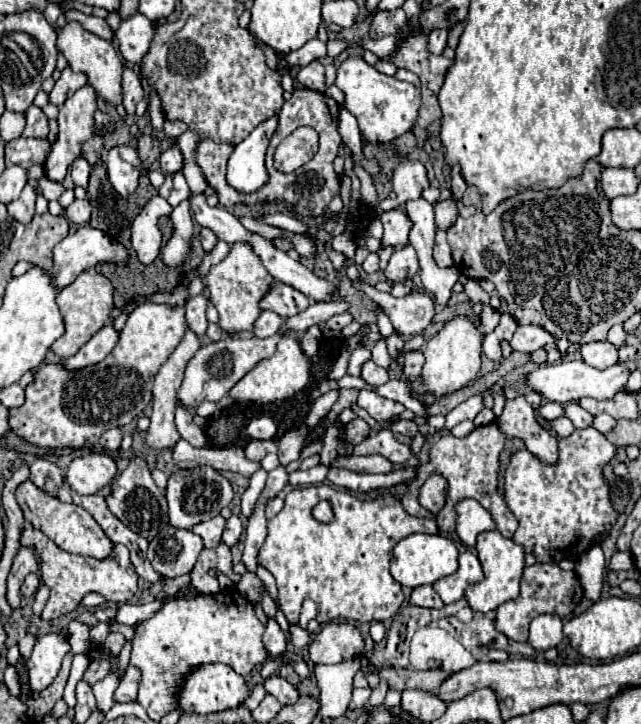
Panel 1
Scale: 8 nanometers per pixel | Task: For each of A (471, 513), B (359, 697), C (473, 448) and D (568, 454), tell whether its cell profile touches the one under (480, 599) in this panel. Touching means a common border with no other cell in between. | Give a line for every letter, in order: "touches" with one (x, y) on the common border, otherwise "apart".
A: touches (481, 531)
B: apart
C: touches (503, 535)
D: touches (519, 545)

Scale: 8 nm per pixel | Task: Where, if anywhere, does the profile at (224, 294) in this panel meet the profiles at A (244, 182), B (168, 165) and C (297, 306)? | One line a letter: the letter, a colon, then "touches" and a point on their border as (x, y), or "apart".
A: apart
B: apart
C: touches (263, 296)

